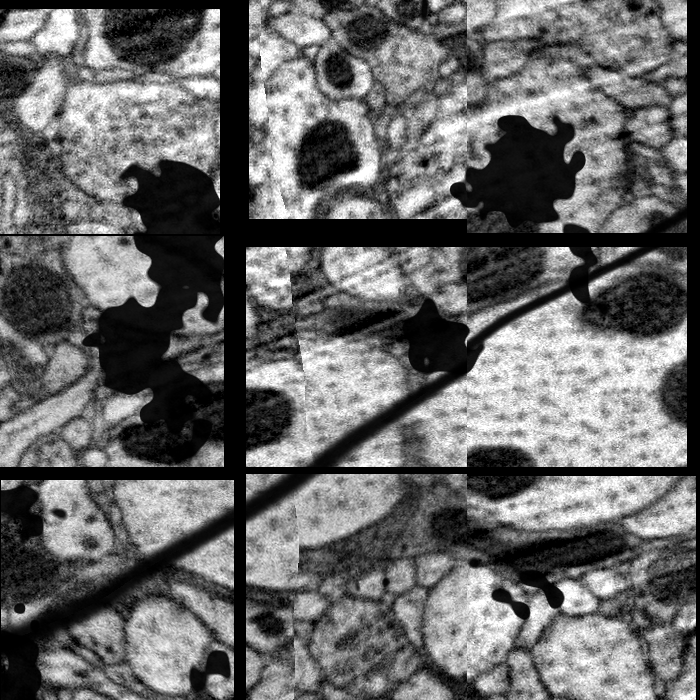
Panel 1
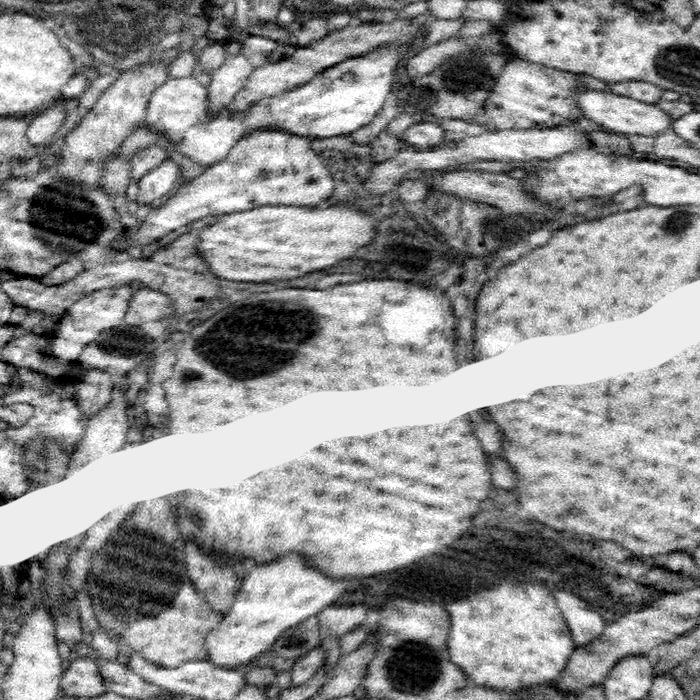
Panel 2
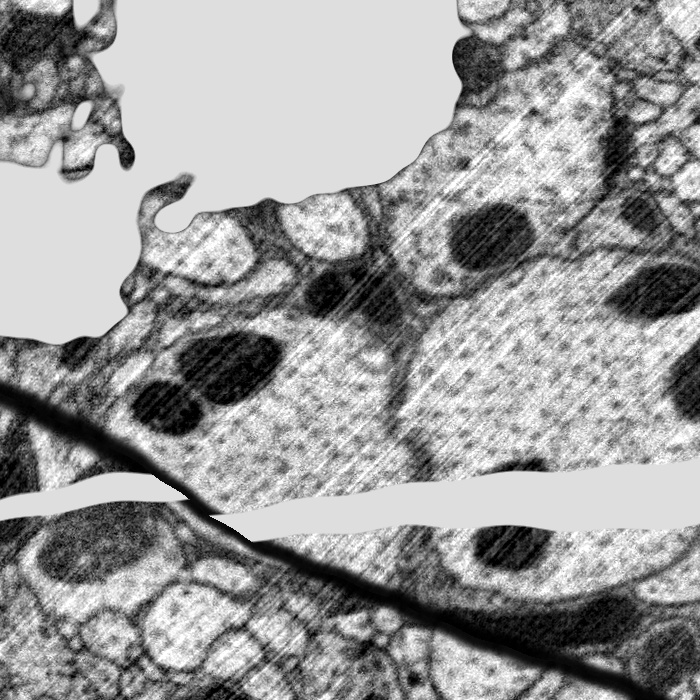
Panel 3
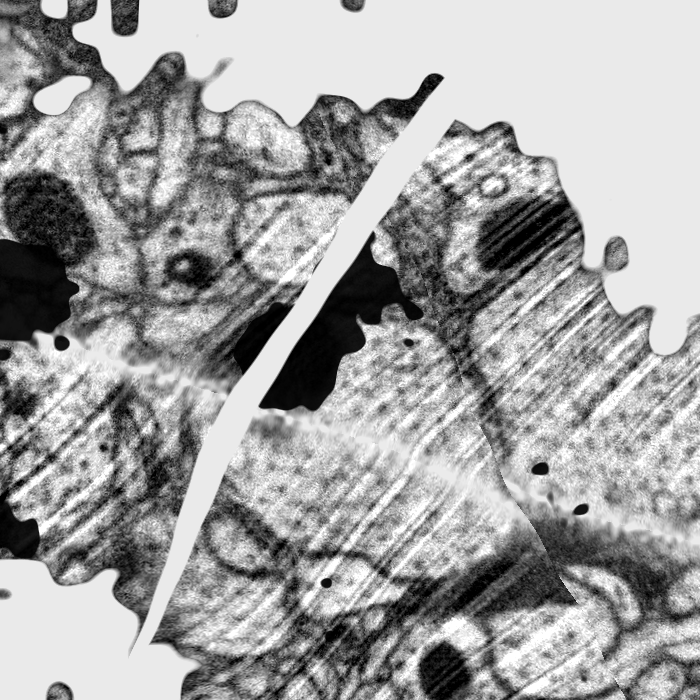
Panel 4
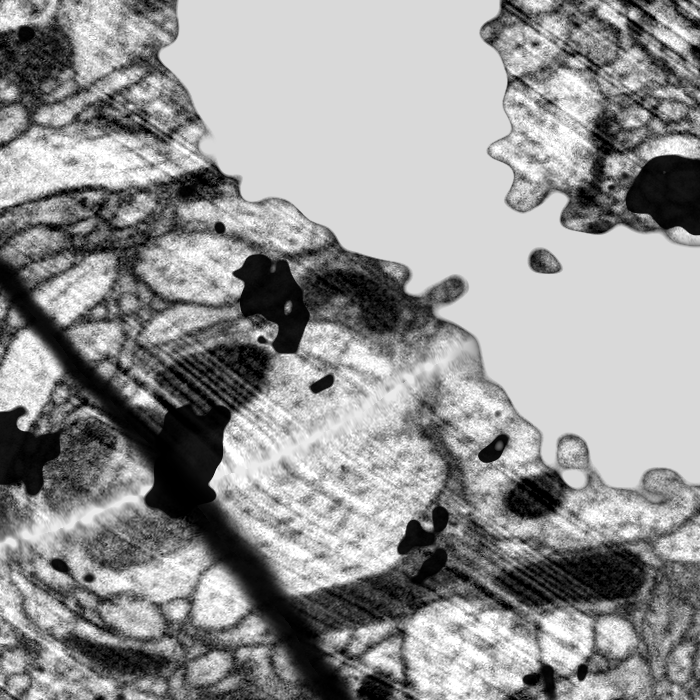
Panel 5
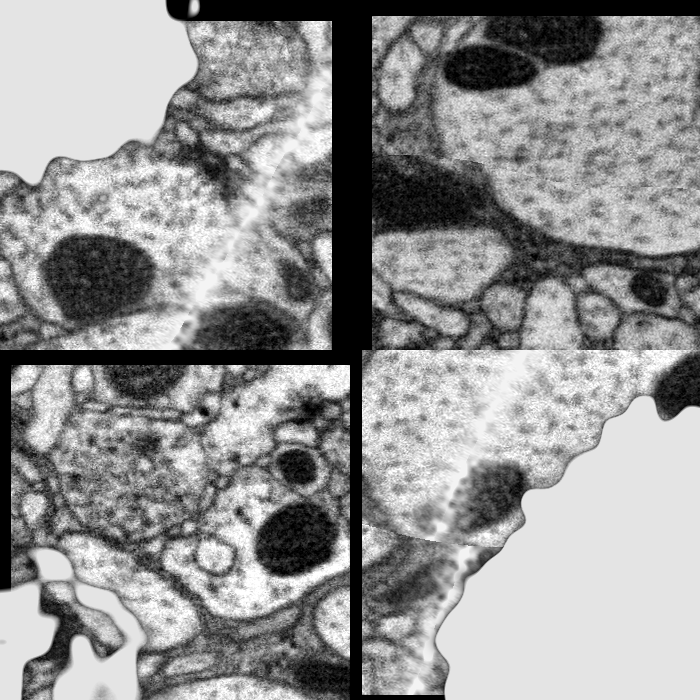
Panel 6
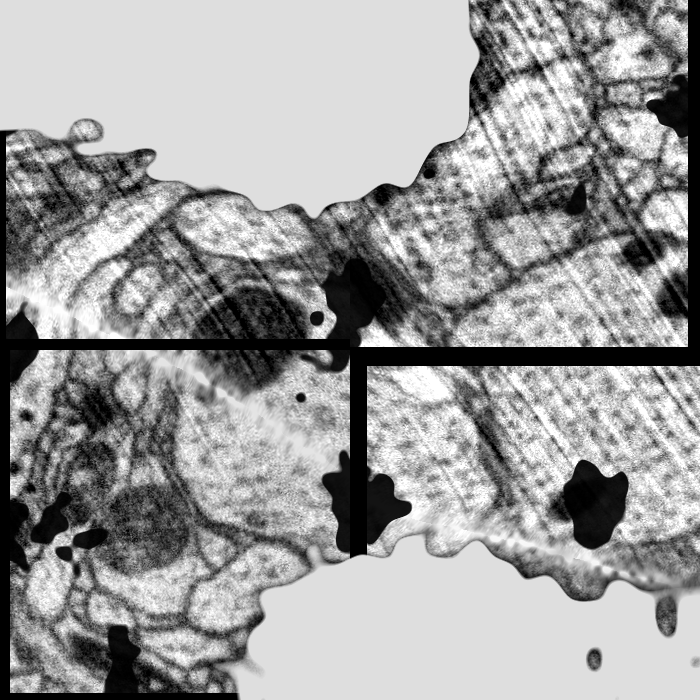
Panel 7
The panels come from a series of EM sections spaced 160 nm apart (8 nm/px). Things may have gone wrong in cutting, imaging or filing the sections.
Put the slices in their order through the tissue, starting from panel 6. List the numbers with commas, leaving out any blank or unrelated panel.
6, 1, 3, 5, 7, 2, 4

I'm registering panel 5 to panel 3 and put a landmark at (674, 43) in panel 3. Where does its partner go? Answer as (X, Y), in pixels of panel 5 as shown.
(665, 55)

